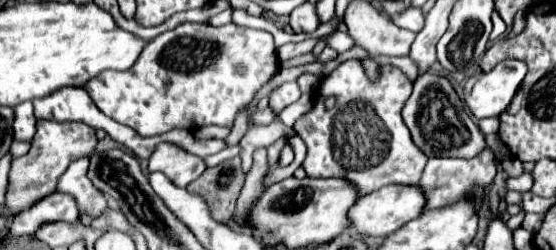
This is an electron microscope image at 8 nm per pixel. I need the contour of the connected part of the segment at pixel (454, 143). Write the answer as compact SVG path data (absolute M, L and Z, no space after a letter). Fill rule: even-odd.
M422 75L414 83L414 91L410 99L404 105L402 111L404 123L410 129L414 143L428 155L440 155L440 157L464 157L472 159L480 155L488 145L478 131L478 127L472 121L472 115L468 115L464 103L452 89L450 81L440 75ZM454 131L454 133L450 133Z

